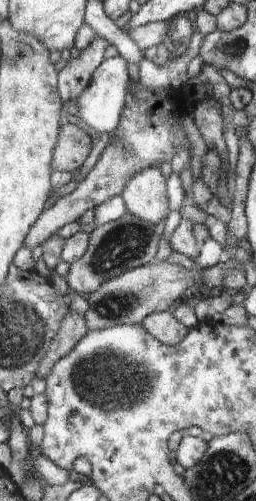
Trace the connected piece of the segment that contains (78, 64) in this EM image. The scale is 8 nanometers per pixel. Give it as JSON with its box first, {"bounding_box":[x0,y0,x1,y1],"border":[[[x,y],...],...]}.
{"bounding_box":[59,39,108,115],"border":[[[94,39],[80,51],[78,58],[70,58],[68,64],[60,70],[59,95],[63,97],[65,115],[65,104],[76,100],[84,92],[92,73],[102,64],[108,46],[108,40]]]}

